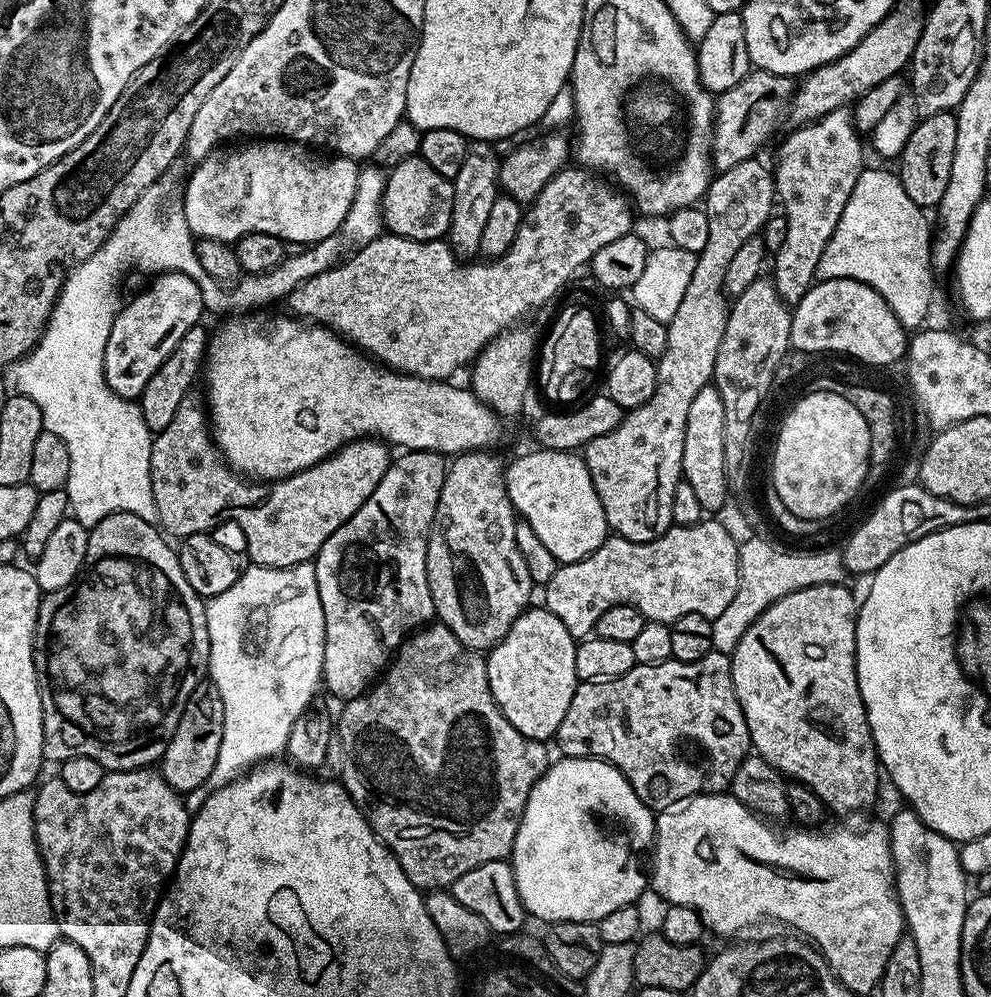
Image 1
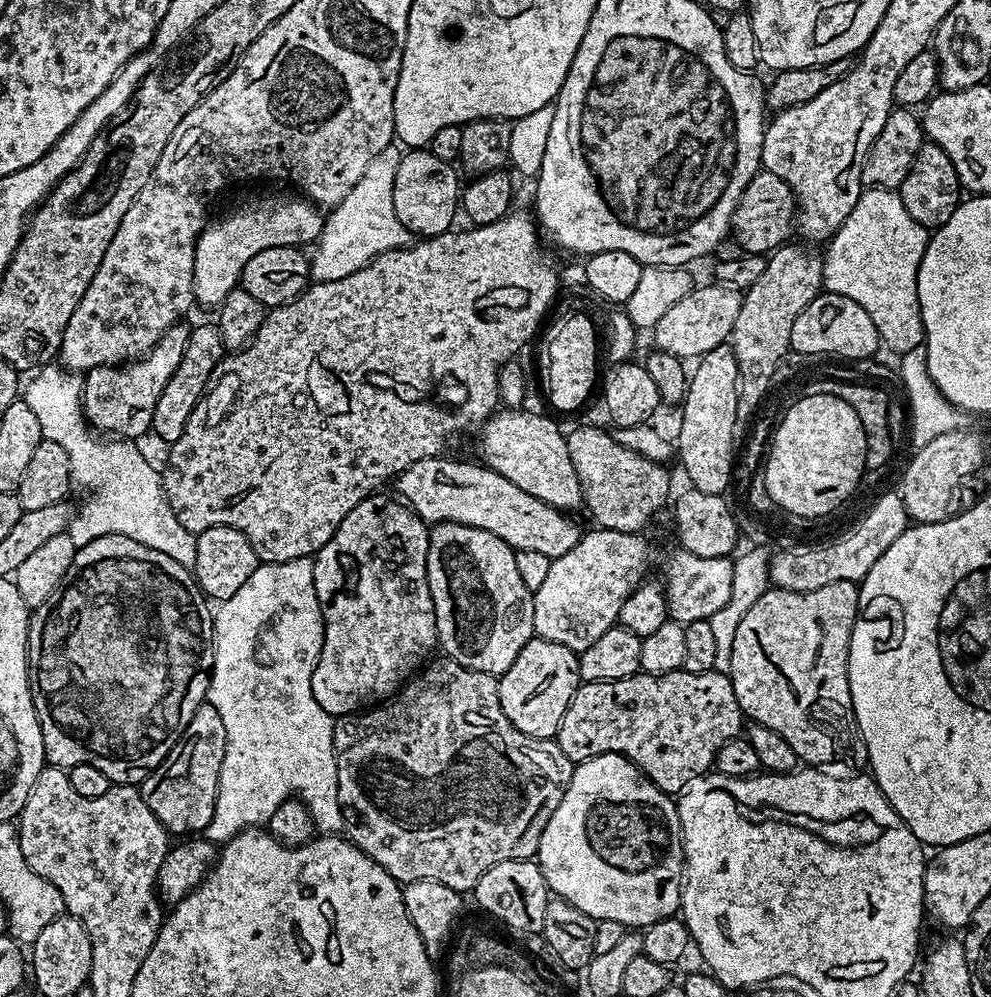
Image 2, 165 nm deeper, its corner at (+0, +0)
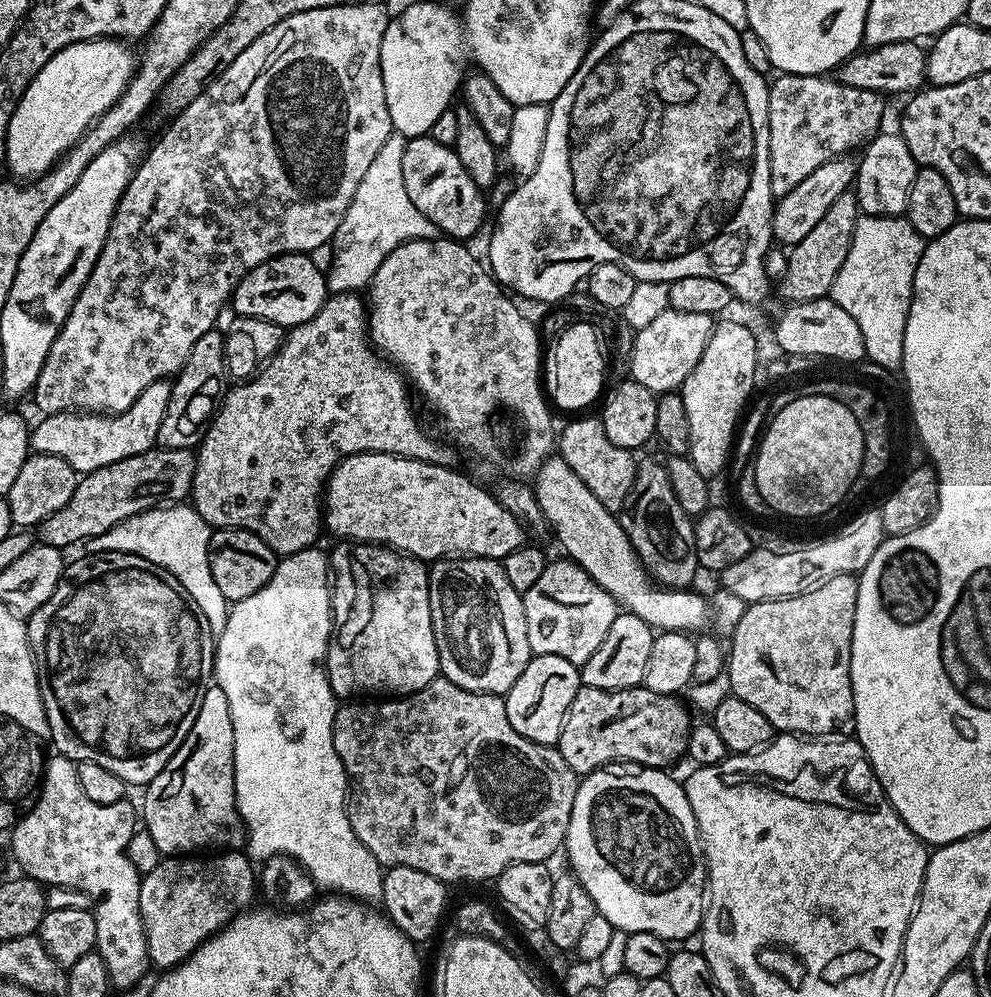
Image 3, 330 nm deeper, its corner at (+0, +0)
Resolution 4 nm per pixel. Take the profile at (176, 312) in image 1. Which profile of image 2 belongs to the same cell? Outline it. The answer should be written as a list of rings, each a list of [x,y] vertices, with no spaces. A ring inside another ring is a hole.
[[[181,322],[170,326],[155,346],[140,359],[122,365],[103,364],[91,370],[83,377],[84,381],[84,418],[97,433],[107,434],[112,438],[137,438],[148,436],[154,418],[154,406],[170,374],[178,370],[182,354],[186,354],[189,325]]]

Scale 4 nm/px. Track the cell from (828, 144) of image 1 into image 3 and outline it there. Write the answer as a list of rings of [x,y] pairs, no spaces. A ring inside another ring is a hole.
[[[780,74],[768,90],[768,129],[770,130],[770,170],[772,186],[787,190],[802,178],[814,174],[818,166],[835,156],[851,153],[872,139],[881,127],[885,97],[878,92],[846,86],[827,75],[789,76]]]

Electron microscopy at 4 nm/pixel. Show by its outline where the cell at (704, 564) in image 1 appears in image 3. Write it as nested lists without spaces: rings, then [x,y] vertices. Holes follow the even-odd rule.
[[[567,558],[548,562],[538,580],[522,595],[526,634],[533,656],[554,654],[577,666],[584,664],[586,658],[602,646],[610,622],[618,615],[616,599],[589,578],[586,570]]]

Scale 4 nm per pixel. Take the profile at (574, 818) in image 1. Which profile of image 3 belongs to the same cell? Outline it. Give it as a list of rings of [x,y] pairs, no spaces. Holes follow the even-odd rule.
[[[637,767],[632,772],[616,772],[620,770],[597,770],[587,773],[577,783],[574,794],[574,810],[570,810],[570,826],[564,835],[563,851],[568,851],[570,870],[586,886],[586,894],[594,902],[597,913],[610,922],[613,929],[622,932],[645,932],[654,934],[658,938],[669,942],[684,940],[687,936],[695,937],[704,923],[704,909],[706,907],[706,865],[704,863],[704,846],[700,843],[700,831],[694,818],[694,810],[690,810],[690,802],[684,793],[684,785],[678,779],[668,776],[667,771],[658,768]]]

